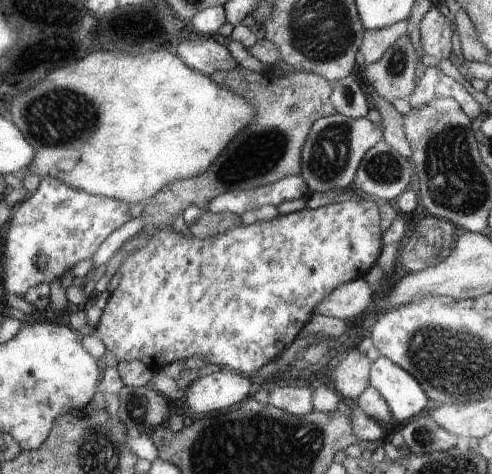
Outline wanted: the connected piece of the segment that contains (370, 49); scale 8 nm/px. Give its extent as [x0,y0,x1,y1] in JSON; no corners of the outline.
[360,20,410,65]

